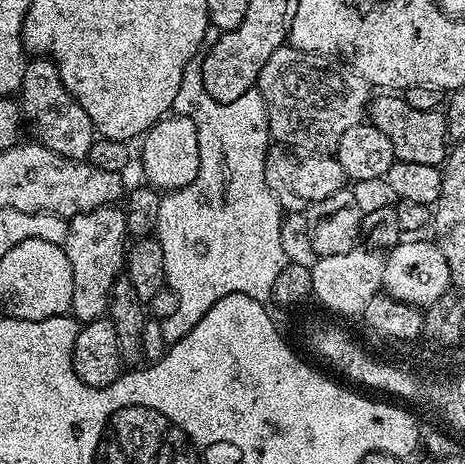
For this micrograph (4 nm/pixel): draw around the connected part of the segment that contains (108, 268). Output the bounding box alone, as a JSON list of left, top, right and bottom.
[63,205,127,324]

